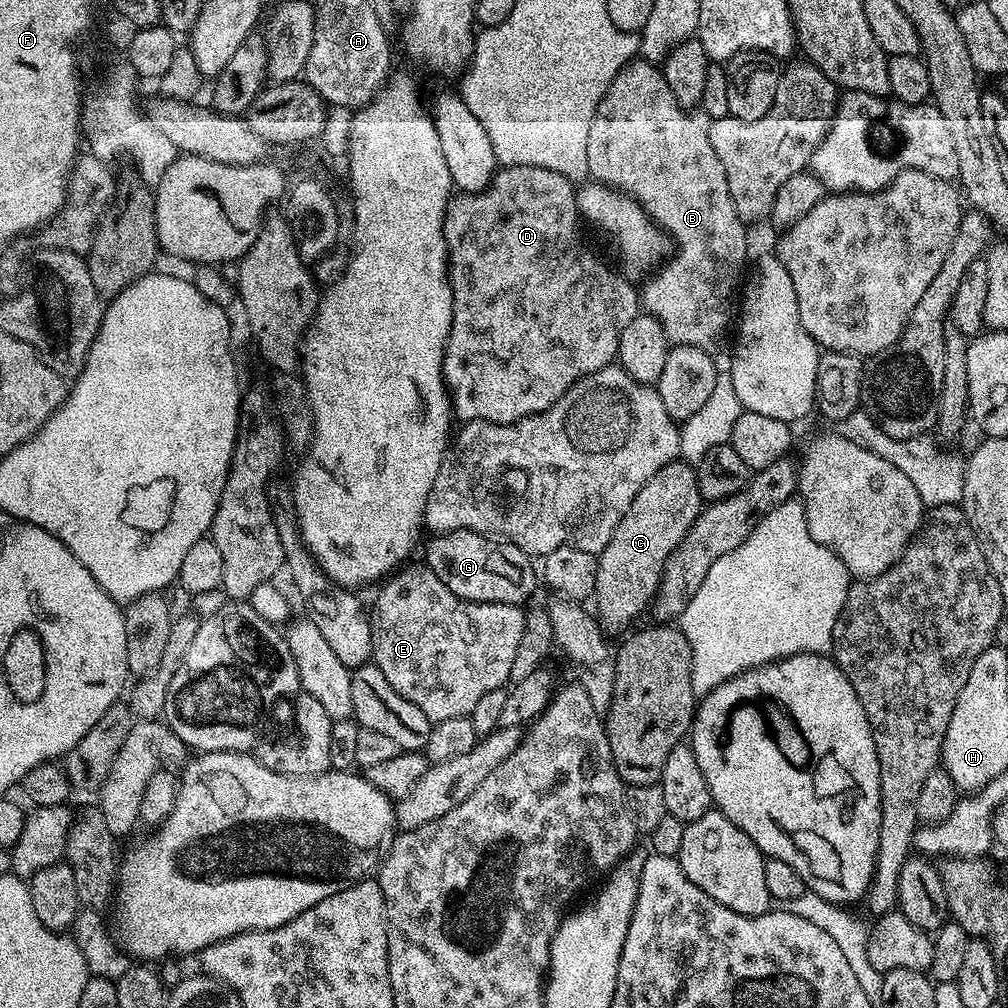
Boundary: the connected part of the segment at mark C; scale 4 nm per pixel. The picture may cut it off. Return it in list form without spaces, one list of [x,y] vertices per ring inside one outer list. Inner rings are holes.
[[[681,458],[662,466],[662,470],[658,470],[658,474],[654,474],[654,478],[650,478],[650,482],[646,482],[646,486],[642,486],[642,490],[638,490],[638,494],[634,494],[634,502],[630,502],[630,510],[626,510],[626,514],[622,514],[622,522],[618,522],[618,526],[614,526],[614,534],[610,538],[610,542],[606,542],[606,546],[596,558],[598,578],[594,593],[594,601],[596,600],[594,615],[605,633],[620,632],[623,628],[628,627],[631,629],[636,615],[643,608],[645,611],[651,605],[652,597],[660,589],[660,579],[664,568],[668,565],[670,554],[679,546],[682,538],[686,538],[690,526],[694,526],[701,507],[702,501],[698,490],[696,469],[691,463]]]

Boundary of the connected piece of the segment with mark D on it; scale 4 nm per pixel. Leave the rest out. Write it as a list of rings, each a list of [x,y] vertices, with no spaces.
[[[510,166],[501,167],[481,192],[460,192],[449,200],[444,215],[444,237],[448,247],[448,281],[452,284],[452,325],[444,347],[444,382],[448,386],[457,421],[485,420],[491,424],[513,424],[554,406],[554,402],[558,402],[558,398],[562,398],[562,394],[566,394],[566,390],[570,390],[580,377],[594,374],[617,359],[622,330],[634,322],[641,311],[642,300],[637,285],[635,288],[632,285],[635,283],[627,275],[619,271],[616,273],[588,249],[580,233],[582,217],[576,208],[576,193],[573,181],[554,170],[546,170],[542,166]]]

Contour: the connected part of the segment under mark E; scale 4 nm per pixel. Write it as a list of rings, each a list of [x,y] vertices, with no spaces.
[[[419,563],[401,567],[379,585],[380,593],[372,608],[370,604],[371,659],[378,670],[386,674],[390,686],[394,686],[402,698],[414,702],[414,706],[418,706],[428,720],[435,722],[459,716],[471,717],[482,694],[490,694],[490,690],[504,688],[509,683],[510,665],[514,663],[514,653],[522,638],[525,609],[519,604],[458,598],[445,586],[442,578],[428,568],[427,563]]]

